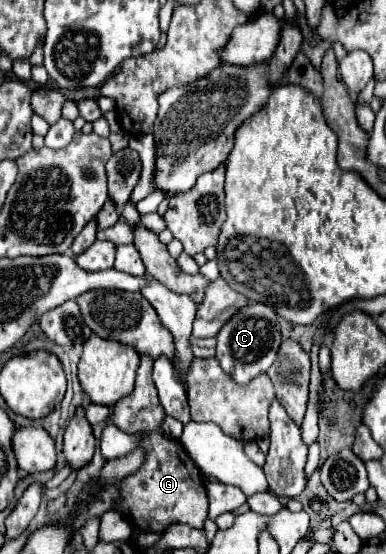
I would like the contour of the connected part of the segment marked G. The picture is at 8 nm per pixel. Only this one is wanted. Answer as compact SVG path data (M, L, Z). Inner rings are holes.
M141 355L135 389L131 395L119 399L113 405L113 423L125 433L139 435L139 449L145 451L143 465L119 481L119 505L113 505L113 509L125 519L133 519L133 527L145 533L163 533L171 523L177 521L195 529L203 529L203 523L208 518L209 501L201 471L195 467L195 463L191 463L191 457L187 451L183 451L181 443L167 437L161 429L165 411L159 403L155 383L151 381L151 367L153 359L149 355Z

